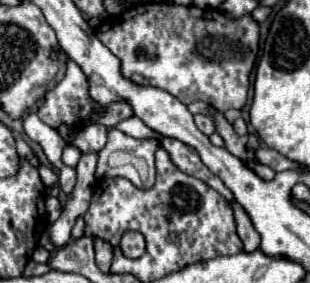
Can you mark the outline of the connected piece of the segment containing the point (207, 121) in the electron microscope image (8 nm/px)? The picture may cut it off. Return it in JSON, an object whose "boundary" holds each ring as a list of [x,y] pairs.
{"boundary":[[[195,114],[195,124],[197,124],[197,128],[199,128],[203,134],[207,134],[207,136],[211,136],[211,134],[215,132],[213,116],[207,116],[207,114]]]}

